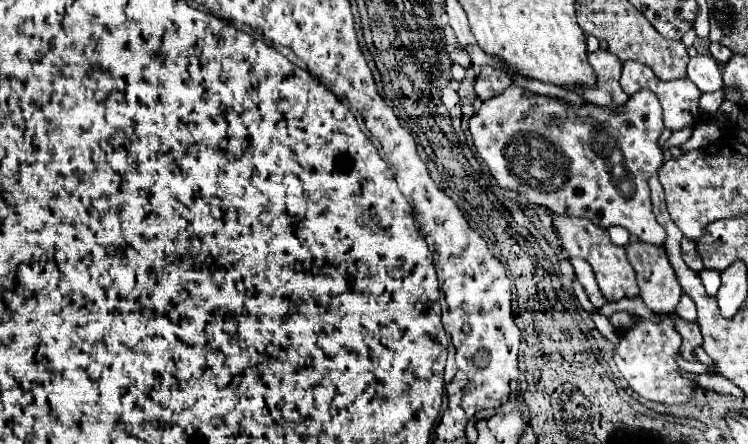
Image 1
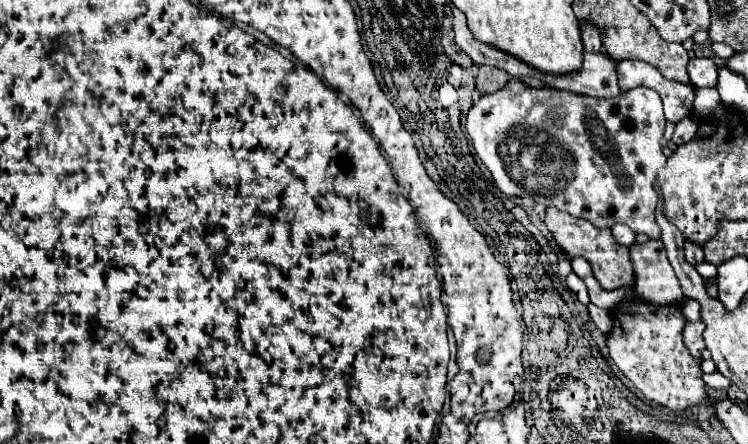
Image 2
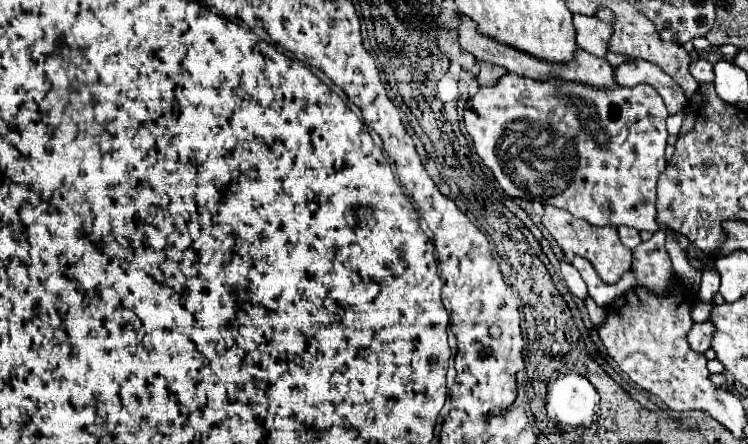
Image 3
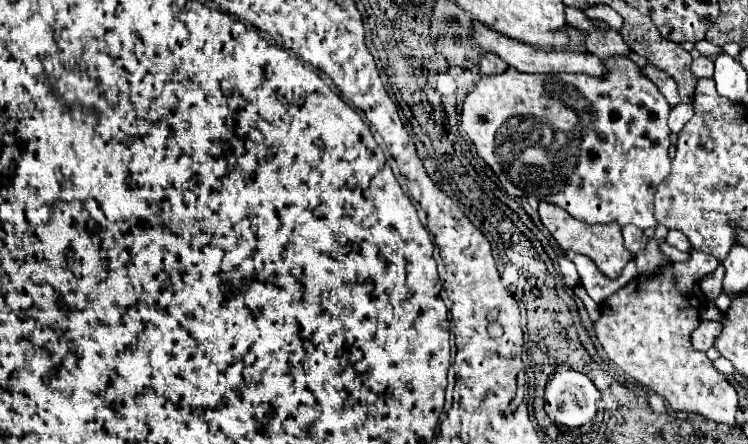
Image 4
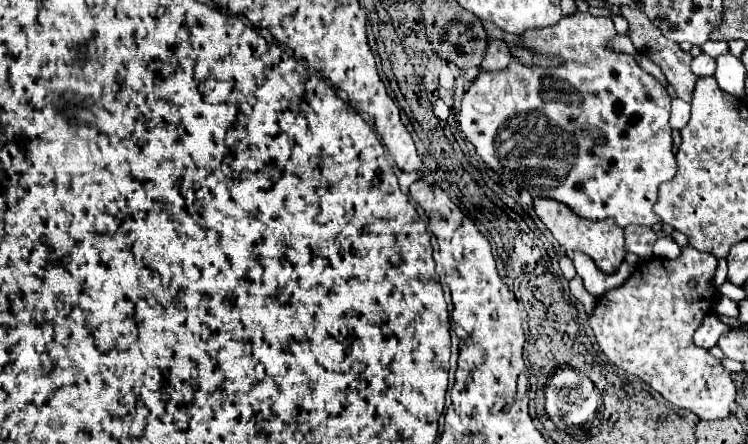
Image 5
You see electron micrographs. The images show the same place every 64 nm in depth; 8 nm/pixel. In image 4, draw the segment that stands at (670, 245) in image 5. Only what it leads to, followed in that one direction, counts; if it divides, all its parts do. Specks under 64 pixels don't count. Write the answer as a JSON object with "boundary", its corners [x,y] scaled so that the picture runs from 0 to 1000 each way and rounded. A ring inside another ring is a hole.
{"boundary":[[[890,545],[884,547],[881,559],[897,590],[914,588],[920,583],[921,570],[908,565],[902,556],[893,552]]]}

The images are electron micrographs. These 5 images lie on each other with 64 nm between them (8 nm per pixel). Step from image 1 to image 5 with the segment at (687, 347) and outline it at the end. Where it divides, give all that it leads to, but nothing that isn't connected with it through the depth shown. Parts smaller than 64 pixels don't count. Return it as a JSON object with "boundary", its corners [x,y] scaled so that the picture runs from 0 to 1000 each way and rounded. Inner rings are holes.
{"boundary":[[[947,707],[947,716],[941,716],[936,739],[930,743],[928,770],[930,770],[930,779],[949,788],[957,779],[957,770],[963,766],[963,752],[968,752],[968,743],[979,743],[979,734],[965,725],[960,707]]]}

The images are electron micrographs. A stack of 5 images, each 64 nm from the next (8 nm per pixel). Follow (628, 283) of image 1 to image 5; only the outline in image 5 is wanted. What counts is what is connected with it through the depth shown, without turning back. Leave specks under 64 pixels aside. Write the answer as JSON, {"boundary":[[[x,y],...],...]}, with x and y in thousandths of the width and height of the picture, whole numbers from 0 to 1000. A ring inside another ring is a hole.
{"boundary":[[[714,446],[714,477],[727,500],[727,509],[738,523],[738,532],[746,541],[746,550],[751,554],[754,568],[775,563],[775,568],[786,572],[797,590],[797,599],[810,617],[818,617],[826,608],[826,599],[837,572],[834,518],[829,509],[824,509],[818,495],[791,500],[791,495],[775,491],[773,482],[765,482],[765,473],[759,473],[759,464],[754,464],[751,455],[743,455],[735,446]]]}

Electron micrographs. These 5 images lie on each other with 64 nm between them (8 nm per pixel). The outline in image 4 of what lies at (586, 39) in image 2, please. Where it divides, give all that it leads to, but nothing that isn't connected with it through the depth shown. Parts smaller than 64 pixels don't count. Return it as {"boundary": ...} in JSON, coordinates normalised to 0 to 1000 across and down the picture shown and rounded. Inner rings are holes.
{"boundary":[[[757,14],[757,50],[762,50],[765,59],[775,59],[775,63],[791,63],[786,50],[783,50],[783,36],[775,18],[767,18],[767,14]],[[813,68],[813,72],[789,72],[791,81],[786,86],[786,99],[791,99],[791,117],[799,122],[802,131],[807,126],[821,126],[821,122],[842,122],[845,108],[834,95],[834,86],[824,72],[824,68]]]}

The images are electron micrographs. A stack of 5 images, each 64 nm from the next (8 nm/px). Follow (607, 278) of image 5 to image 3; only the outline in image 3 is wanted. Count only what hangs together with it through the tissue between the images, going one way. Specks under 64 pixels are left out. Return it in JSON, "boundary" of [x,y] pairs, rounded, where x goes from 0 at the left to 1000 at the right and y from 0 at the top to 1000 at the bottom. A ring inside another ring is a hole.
{"boundary":[[[769,577],[763,592],[767,595],[767,604],[775,613],[778,631],[781,631],[783,644],[786,644],[789,671],[791,671],[799,689],[813,689],[813,685],[818,685],[818,680],[821,680],[824,671],[829,671],[837,653],[852,644],[850,622],[845,608],[840,608],[824,640],[810,644],[810,635],[802,628],[785,583],[777,577]]]}

